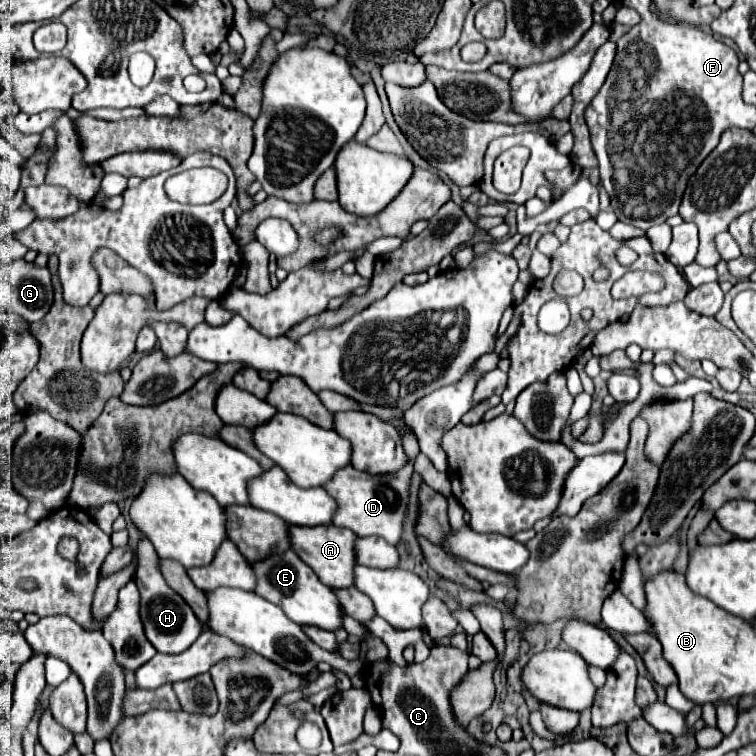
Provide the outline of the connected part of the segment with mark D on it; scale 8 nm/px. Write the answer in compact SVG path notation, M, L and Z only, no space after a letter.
M411 433L405 435L403 447L405 447L405 453L411 457L411 461L409 461L409 467L403 467L399 471L399 475L371 475L371 473L363 473L353 467L347 467L345 471L341 471L341 475L337 475L337 479L333 479L333 483L329 483L329 487L325 487L329 495L337 499L337 505L339 505L337 519L333 521L335 525L347 527L359 537L377 535L393 545L401 541L403 523L405 523L407 505L409 505L409 487L411 487L411 469L413 469L411 463L417 455L415 435Z

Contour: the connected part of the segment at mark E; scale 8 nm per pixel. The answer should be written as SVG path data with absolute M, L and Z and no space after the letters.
M287 551L285 555L271 555L265 559L265 563L253 563L253 571L257 571L257 595L263 599L279 605L285 615L299 623L299 625L313 625L327 631L337 631L343 627L343 611L337 601L337 595L333 589L323 585L319 577L313 573L311 567L307 567L297 553Z

